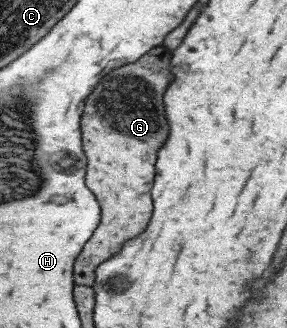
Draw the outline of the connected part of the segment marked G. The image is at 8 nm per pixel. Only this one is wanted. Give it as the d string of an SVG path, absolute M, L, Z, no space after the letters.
M164 45L153 48L137 62L131 62L121 68L111 70L103 80L97 84L92 96L88 98L88 105L83 116L83 130L85 130L85 152L89 156L89 174L87 182L93 194L101 198L103 208L103 222L97 228L97 234L89 240L89 246L85 246L85 254L77 260L77 284L93 287L96 281L96 270L111 260L115 254L119 254L125 246L125 242L137 238L145 232L151 214L153 214L153 198L151 188L155 182L155 164L157 154L163 148L163 144L169 138L168 115L165 112L164 96L169 85L175 80L172 71L172 52Z

